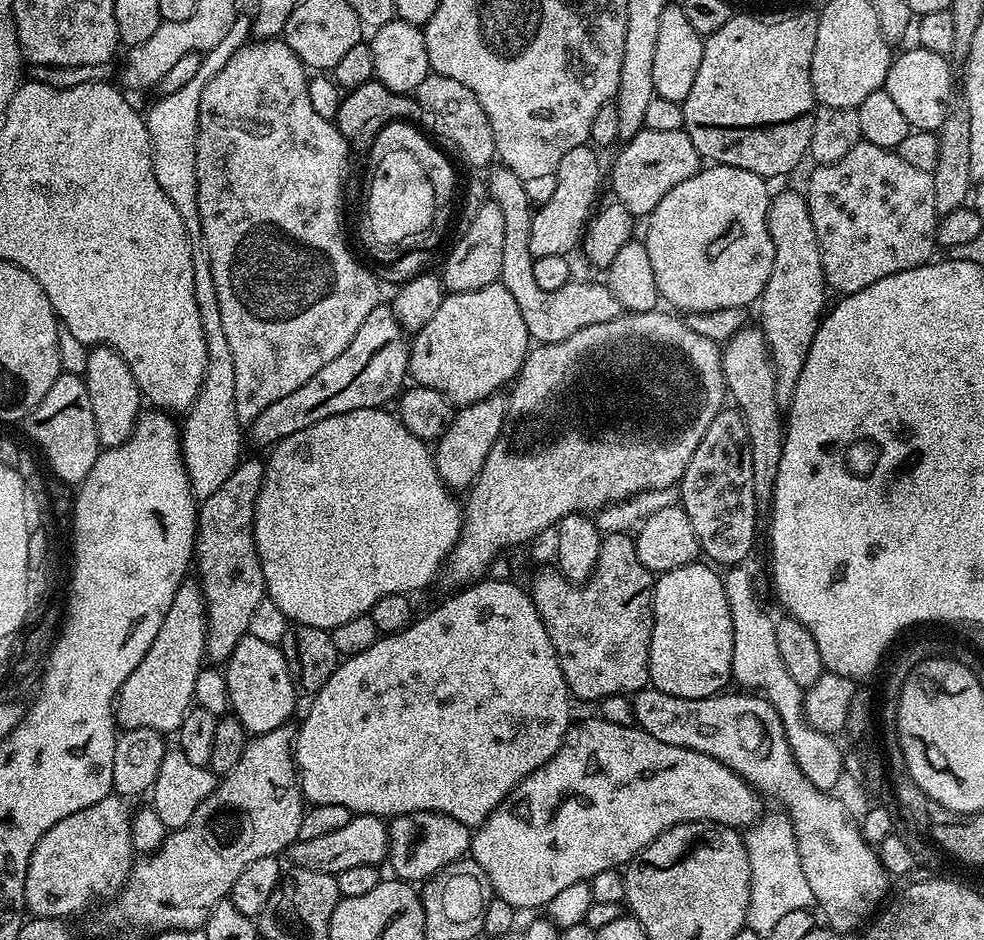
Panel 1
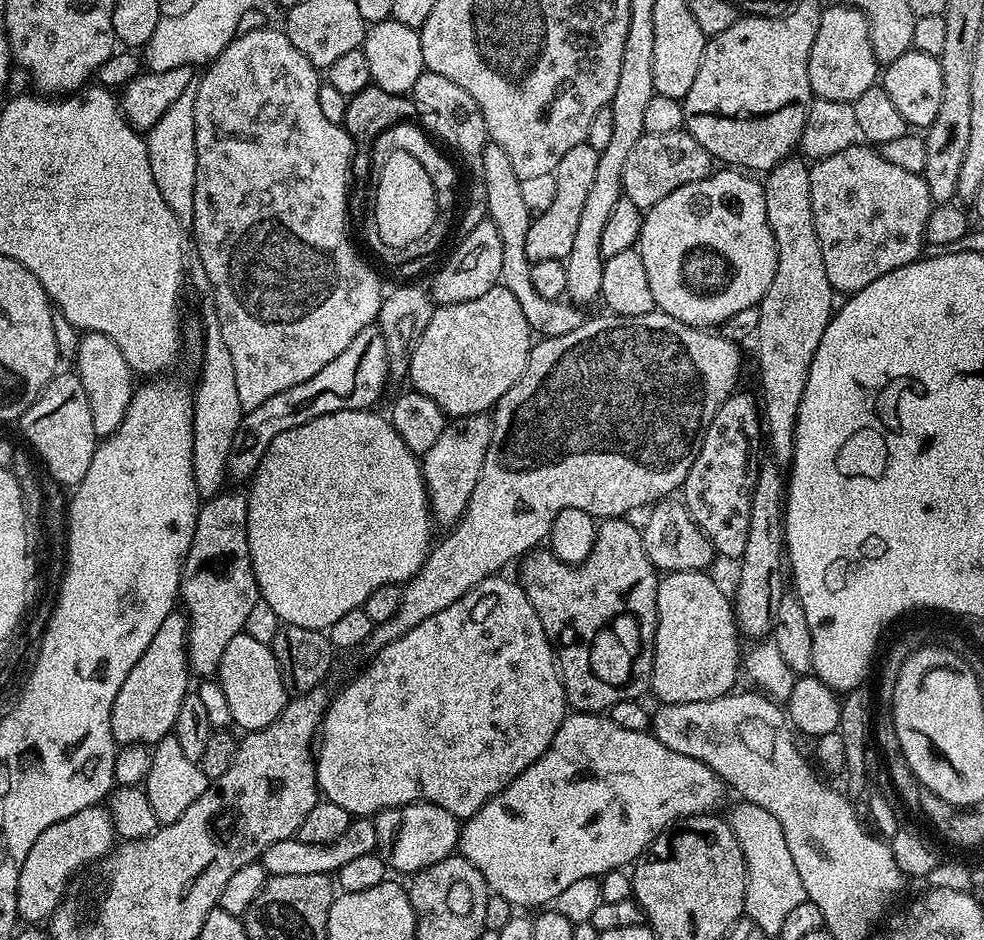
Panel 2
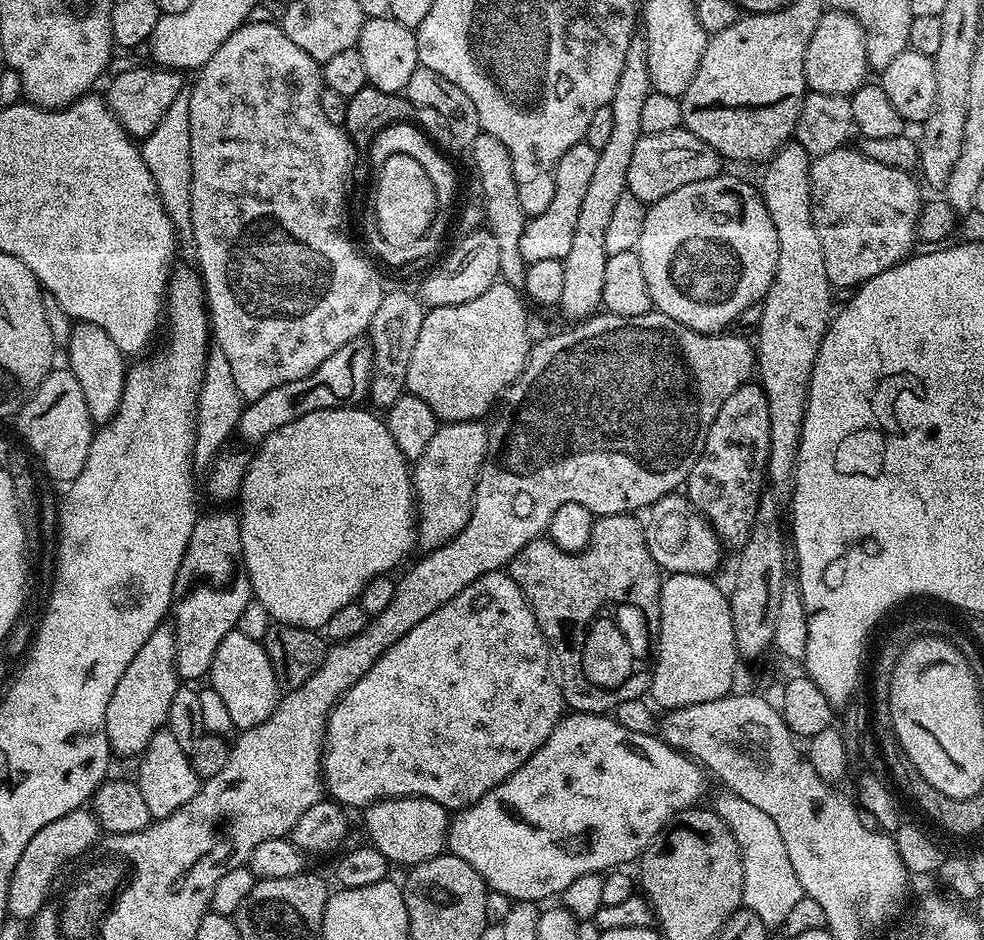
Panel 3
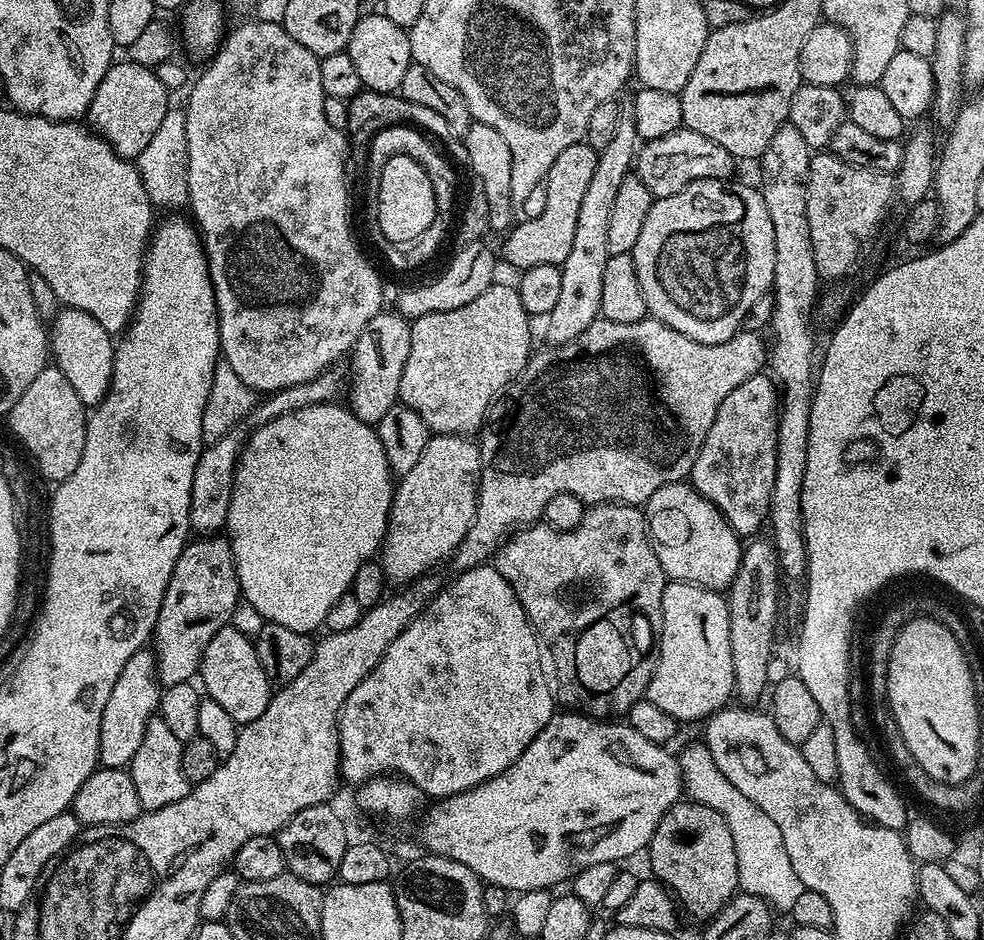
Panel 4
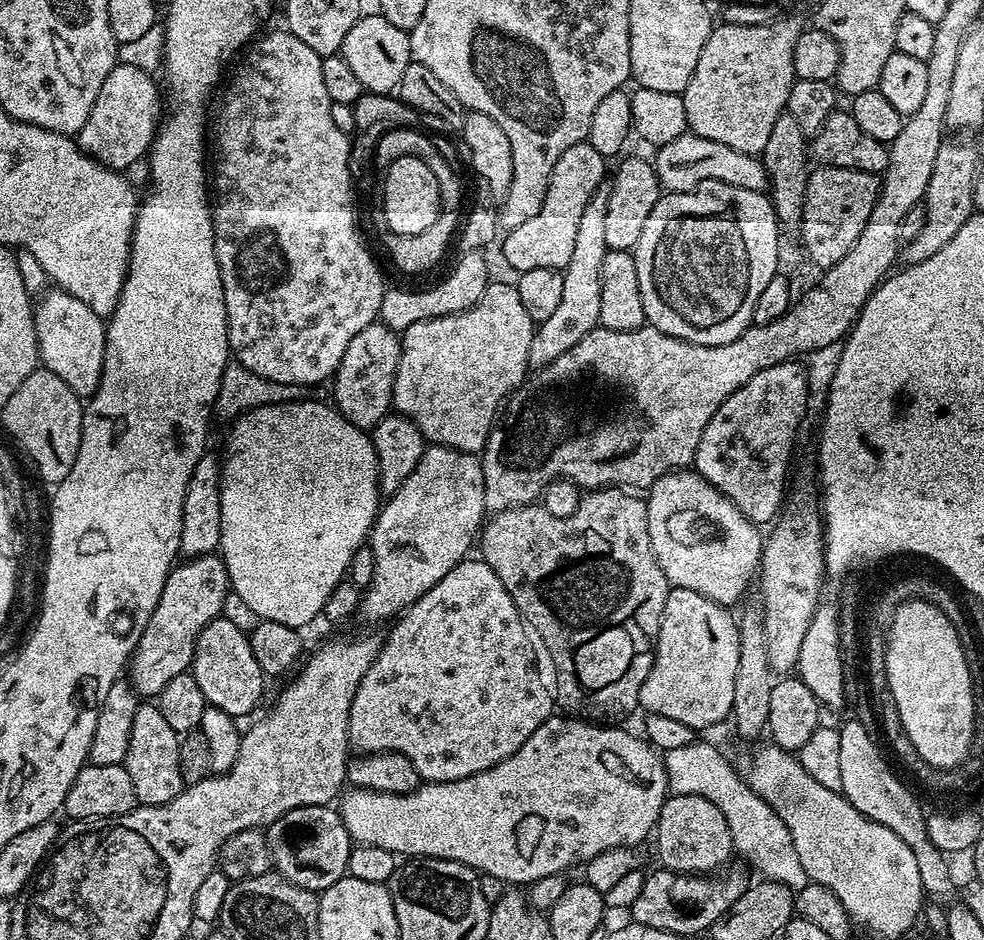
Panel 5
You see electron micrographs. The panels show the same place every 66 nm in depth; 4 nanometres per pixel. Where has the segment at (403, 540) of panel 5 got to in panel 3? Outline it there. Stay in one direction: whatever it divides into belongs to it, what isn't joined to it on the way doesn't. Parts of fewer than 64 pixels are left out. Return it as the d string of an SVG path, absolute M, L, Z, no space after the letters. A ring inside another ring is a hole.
M480 420L441 423L434 438L430 438L426 450L411 469L414 508L418 513L414 536L424 550L449 544L472 516L476 483L488 452L489 429L482 425Z

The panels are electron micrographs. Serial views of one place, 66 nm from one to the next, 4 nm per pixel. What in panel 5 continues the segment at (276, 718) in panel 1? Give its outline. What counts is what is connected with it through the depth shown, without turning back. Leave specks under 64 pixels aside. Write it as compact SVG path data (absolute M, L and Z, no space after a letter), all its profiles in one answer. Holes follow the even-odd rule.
M223 618L210 621L198 634L190 671L202 689L205 701L237 718L255 710L266 683L264 671L254 658L254 650L250 650L248 633Z

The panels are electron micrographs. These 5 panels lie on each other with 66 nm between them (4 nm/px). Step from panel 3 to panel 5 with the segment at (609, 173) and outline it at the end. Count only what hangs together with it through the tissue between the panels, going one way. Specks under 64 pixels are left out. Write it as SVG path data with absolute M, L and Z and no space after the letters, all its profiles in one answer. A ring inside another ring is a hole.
M601 186L586 202L586 210L582 214L582 223L578 226L578 239L574 242L574 254L571 262L563 269L564 281L562 282L562 302L554 310L551 318L546 318L533 331L528 355L529 369L539 370L545 368L554 358L566 354L570 346L578 346L586 334L593 332L598 327L600 315L598 309L602 307L602 258L610 250L606 246L606 202L608 201L608 188Z

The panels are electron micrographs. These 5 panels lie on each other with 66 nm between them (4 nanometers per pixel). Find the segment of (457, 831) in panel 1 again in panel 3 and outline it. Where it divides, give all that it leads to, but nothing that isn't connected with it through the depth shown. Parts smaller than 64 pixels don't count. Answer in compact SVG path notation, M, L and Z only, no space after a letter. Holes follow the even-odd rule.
M390 796L375 800L363 809L362 816L370 844L380 850L393 865L421 864L445 851L450 812L430 798Z

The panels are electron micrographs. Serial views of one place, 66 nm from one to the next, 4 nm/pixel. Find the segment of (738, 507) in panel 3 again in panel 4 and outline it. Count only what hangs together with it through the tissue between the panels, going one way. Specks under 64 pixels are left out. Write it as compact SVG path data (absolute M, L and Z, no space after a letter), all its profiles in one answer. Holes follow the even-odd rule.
M771 375L746 378L718 406L714 426L710 426L710 434L706 434L706 442L702 442L702 450L692 467L692 487L716 507L741 538L755 537L768 519L770 494L774 490L779 417L780 394Z

